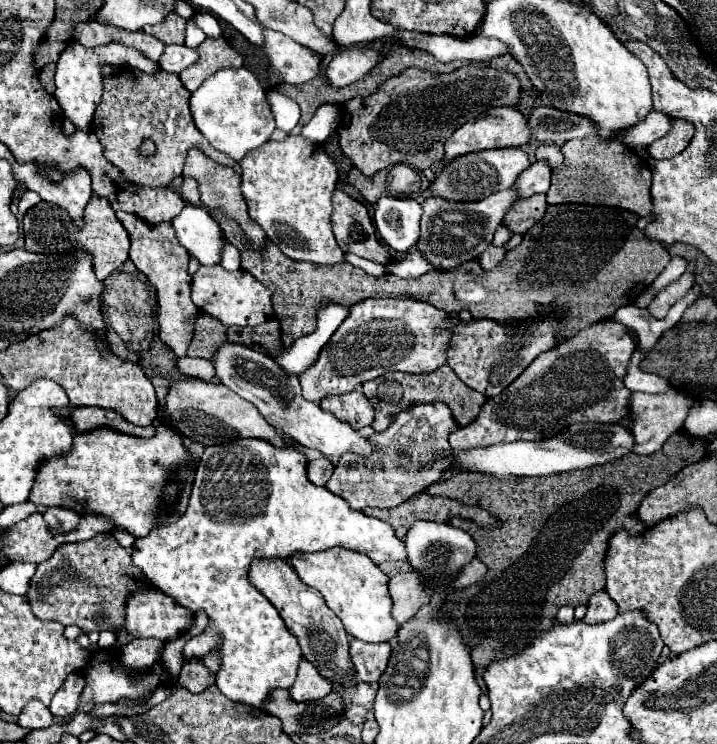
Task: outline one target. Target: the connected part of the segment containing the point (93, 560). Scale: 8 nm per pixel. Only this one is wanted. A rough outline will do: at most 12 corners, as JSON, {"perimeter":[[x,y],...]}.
{"perimeter":[[111,532],[61,544],[25,594],[39,620],[121,629],[149,582]]}

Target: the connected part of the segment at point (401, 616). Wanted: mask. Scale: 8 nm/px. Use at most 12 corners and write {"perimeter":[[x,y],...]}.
{"perimeter":[[399,572],[389,580],[391,616],[409,620],[431,592],[417,572]]}

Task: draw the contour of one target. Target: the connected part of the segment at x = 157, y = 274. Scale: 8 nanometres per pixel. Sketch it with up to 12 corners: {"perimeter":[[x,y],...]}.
{"perimeter":[[117,212],[129,258],[157,288],[159,338],[185,356],[199,310],[169,222]]}

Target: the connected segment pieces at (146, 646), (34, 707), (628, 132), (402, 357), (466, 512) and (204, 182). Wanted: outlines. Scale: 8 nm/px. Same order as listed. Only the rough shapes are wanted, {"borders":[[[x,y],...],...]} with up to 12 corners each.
{"borders":[[[131,640],[123,646],[121,662],[133,670],[153,666],[163,642]],[[31,700],[17,720],[23,728],[47,728],[51,710]],[[651,110],[615,138],[631,148],[649,146],[671,130],[669,116]],[[413,298],[351,304],[299,376],[305,400],[391,370],[437,370],[449,316]],[[417,494],[397,508],[365,508],[403,538],[415,520],[465,516],[479,526],[495,518],[449,498]],[[189,150],[183,176],[199,182],[207,210],[221,210],[257,248],[267,236],[247,214],[233,168]]]}

